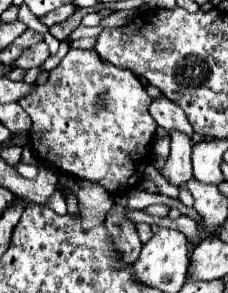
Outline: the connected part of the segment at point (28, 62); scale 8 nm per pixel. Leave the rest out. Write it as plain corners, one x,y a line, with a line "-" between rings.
40,40
40,42
36,42
36,44
32,44
30,48
24,50
24,54
16,60
16,66
26,68
26,70
28,68
38,68
38,66
42,66
46,62
48,56
50,56
48,44
44,40

